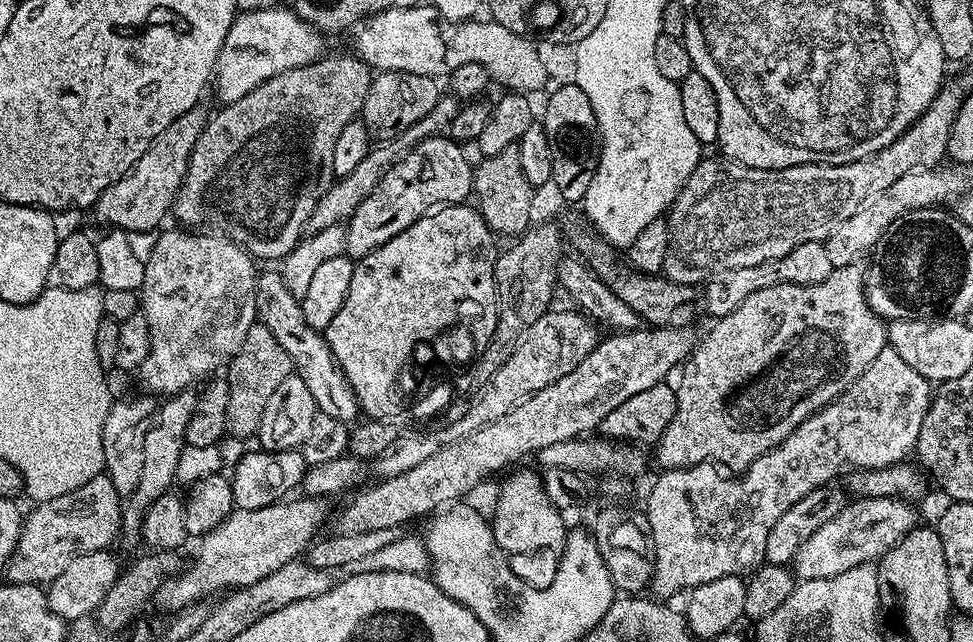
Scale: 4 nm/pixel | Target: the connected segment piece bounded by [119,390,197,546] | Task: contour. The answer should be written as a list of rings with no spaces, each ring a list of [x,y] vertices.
[[[193,391],[184,392],[184,400],[175,400],[173,396],[167,397],[163,402],[168,408],[160,406],[151,427],[148,428],[145,439],[145,456],[142,461],[142,473],[138,485],[125,497],[120,512],[119,539],[126,545],[132,546],[141,541],[142,522],[146,511],[154,502],[165,495],[175,483],[178,462],[181,460],[181,450],[187,447],[186,427],[196,409],[197,395]]]

